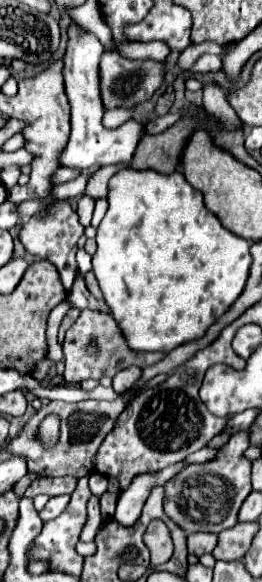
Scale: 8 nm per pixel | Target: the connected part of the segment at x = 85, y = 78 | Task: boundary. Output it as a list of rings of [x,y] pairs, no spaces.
[[[70,25],[68,29],[68,47],[64,57],[64,85],[66,95],[72,107],[72,131],[68,145],[60,157],[64,167],[80,167],[88,169],[92,165],[116,165],[116,163],[130,163],[134,149],[140,141],[144,127],[130,119],[116,129],[106,129],[102,125],[104,103],[100,99],[100,55],[102,55],[100,41],[90,33],[80,29],[78,25]]]

